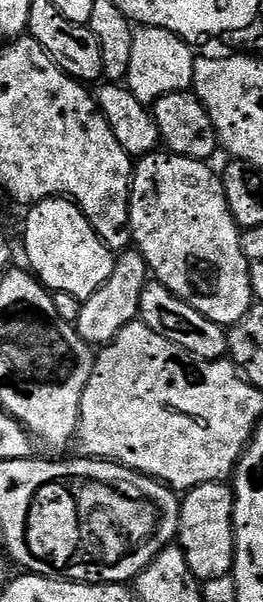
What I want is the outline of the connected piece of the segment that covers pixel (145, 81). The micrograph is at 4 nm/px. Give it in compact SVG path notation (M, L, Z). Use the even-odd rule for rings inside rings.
M158 27L133 28L133 44L131 45L131 65L127 76L129 92L137 100L152 105L167 93L188 91L193 86L197 59L193 55L194 48L175 33Z

